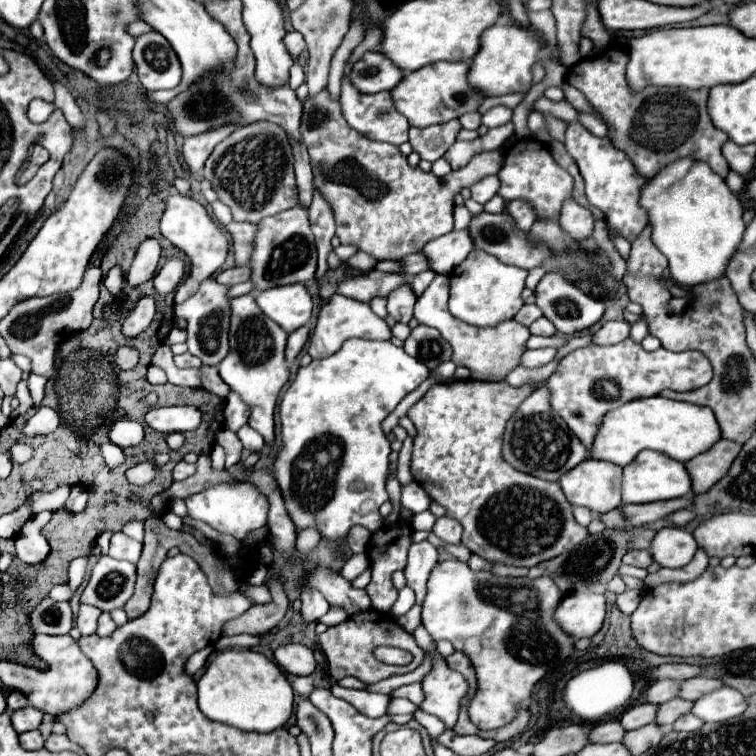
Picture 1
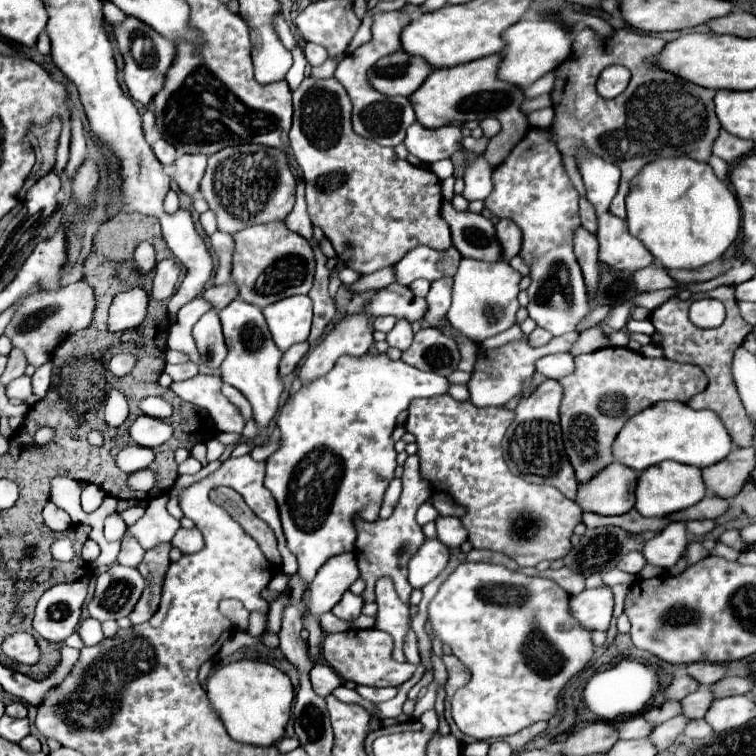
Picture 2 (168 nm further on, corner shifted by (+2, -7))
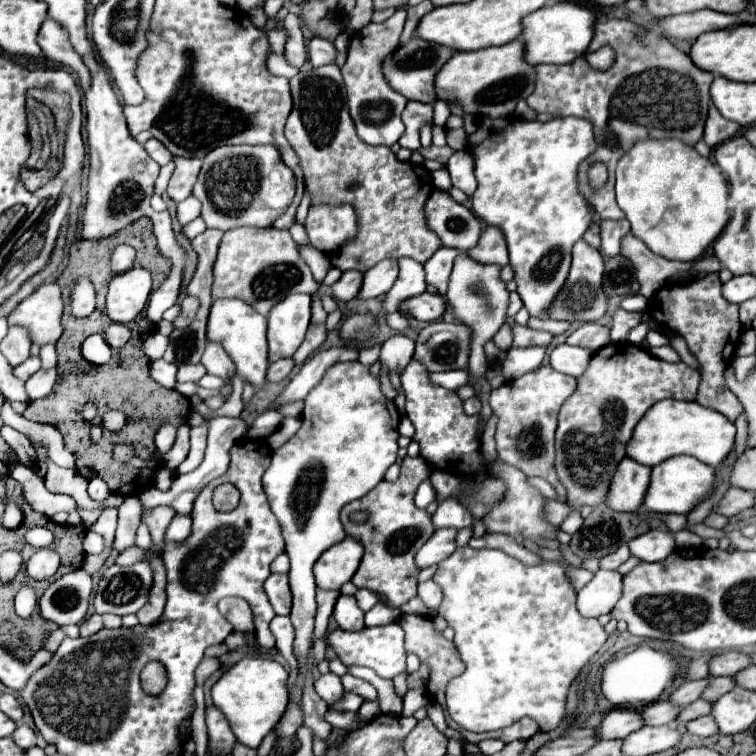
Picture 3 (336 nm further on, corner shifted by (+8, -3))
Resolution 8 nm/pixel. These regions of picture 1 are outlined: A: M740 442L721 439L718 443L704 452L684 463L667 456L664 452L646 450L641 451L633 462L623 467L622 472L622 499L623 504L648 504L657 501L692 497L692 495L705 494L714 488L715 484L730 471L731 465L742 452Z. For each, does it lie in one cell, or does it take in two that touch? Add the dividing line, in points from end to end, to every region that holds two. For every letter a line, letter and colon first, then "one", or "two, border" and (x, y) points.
A: two, border (686, 463), (686, 470), (689, 473), (694, 494)

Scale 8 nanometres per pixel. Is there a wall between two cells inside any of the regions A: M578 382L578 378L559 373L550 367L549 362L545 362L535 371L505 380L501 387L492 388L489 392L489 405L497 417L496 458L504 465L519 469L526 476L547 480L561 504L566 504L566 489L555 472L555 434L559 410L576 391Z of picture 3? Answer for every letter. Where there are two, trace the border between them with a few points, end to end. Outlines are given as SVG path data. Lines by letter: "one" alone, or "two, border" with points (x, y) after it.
A: one

